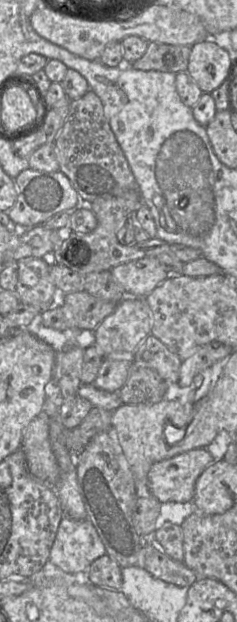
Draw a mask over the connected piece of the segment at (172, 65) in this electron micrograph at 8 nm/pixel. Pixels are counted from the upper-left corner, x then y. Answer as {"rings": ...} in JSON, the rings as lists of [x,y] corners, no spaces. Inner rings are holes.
{"rings":[[[148,42],[145,54],[129,66],[138,70],[155,70],[177,74],[187,71],[190,54],[191,46]]]}

